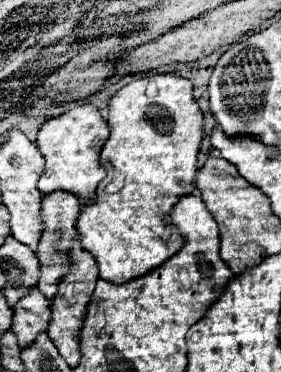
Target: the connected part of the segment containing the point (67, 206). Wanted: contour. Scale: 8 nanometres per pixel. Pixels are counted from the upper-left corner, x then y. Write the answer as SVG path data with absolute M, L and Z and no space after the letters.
M53 191L51 195L43 195L43 203L41 203L41 215L43 215L43 235L37 243L37 259L39 259L39 271L41 271L41 277L39 277L39 283L37 283L37 289L43 291L43 295L47 299L53 299L55 297L55 285L59 283L59 279L63 275L67 275L69 271L69 263L67 263L67 251L71 249L71 243L73 239L77 239L77 231L75 231L75 221L77 221L77 215L81 213L81 201L77 195L71 195L67 191Z

